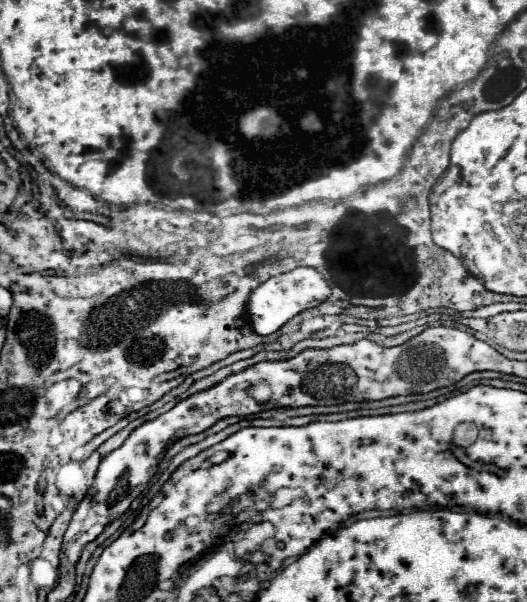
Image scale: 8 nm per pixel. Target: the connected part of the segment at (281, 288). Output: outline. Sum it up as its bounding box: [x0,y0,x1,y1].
[245,268,331,336]

